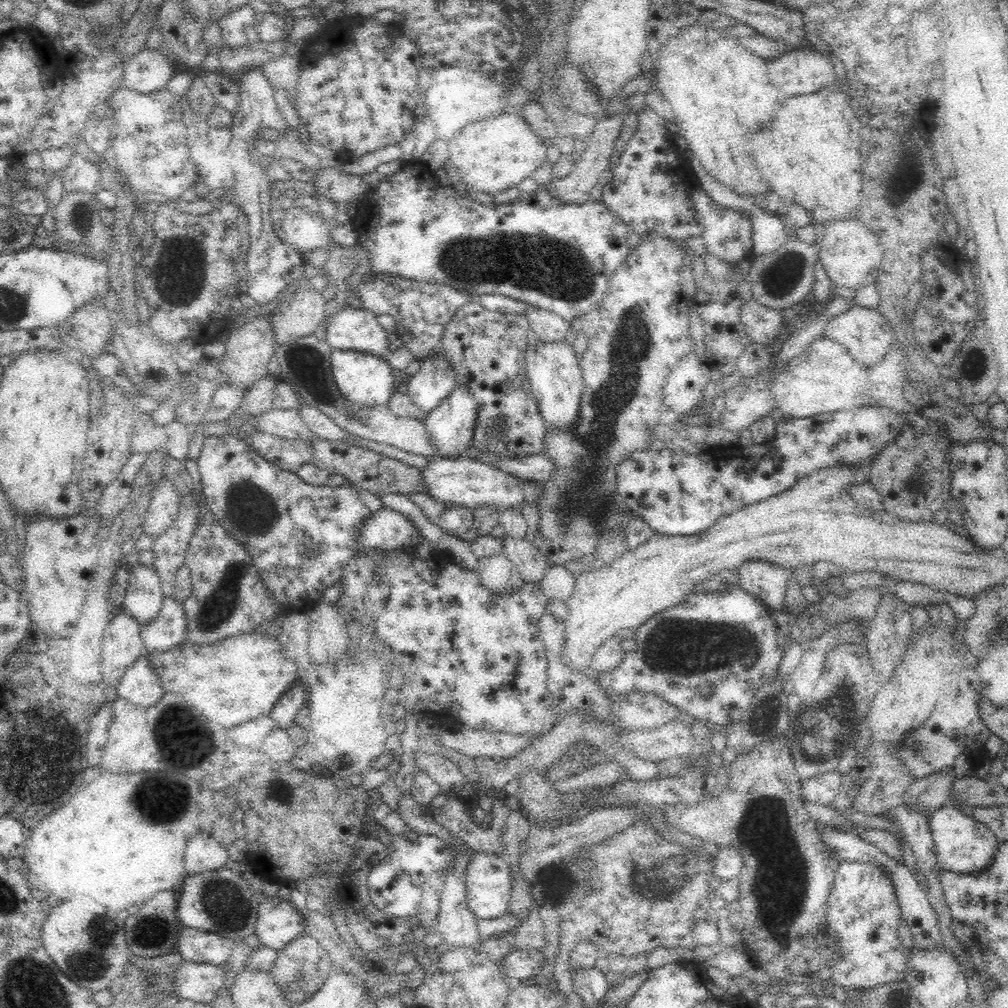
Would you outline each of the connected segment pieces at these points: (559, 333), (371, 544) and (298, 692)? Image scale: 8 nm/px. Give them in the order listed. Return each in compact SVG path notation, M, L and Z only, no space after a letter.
M535 307L534 310L528 312L527 320L529 321L532 335L536 335L537 340L548 343L572 340L566 334L566 330L568 330L570 324L559 315L553 314L548 310Z
M382 507L369 516L360 527L357 540L357 554L368 550L404 550L420 544L428 547L424 534L407 519L405 514L388 507Z
M296 682L288 692L276 702L270 718L280 726L287 730L294 722L299 722L299 712L306 702L306 686L300 682Z

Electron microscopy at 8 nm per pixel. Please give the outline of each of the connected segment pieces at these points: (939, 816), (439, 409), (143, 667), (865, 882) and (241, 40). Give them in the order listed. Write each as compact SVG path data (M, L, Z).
M947 805L932 813L929 819L939 869L974 874L986 870L992 864L998 850L998 840L986 824L974 820L970 813L963 813Z
M457 384L452 392L424 418L430 441L432 441L432 445L436 445L438 458L456 458L465 452L471 444L476 428L477 414L478 401L474 399L474 393L470 391L470 388Z
M146 653L126 670L126 674L116 690L116 697L141 709L160 702L163 694L161 679Z
M842 861L826 900L826 919L826 935L835 940L831 950L842 952L842 960L832 968L832 980L838 986L873 989L903 980L911 944L905 935L892 877L884 867L864 861Z
M246 5L226 14L217 25L223 42L228 47L236 48L244 45L250 46L250 44L260 41L255 29L256 14L255 10Z

